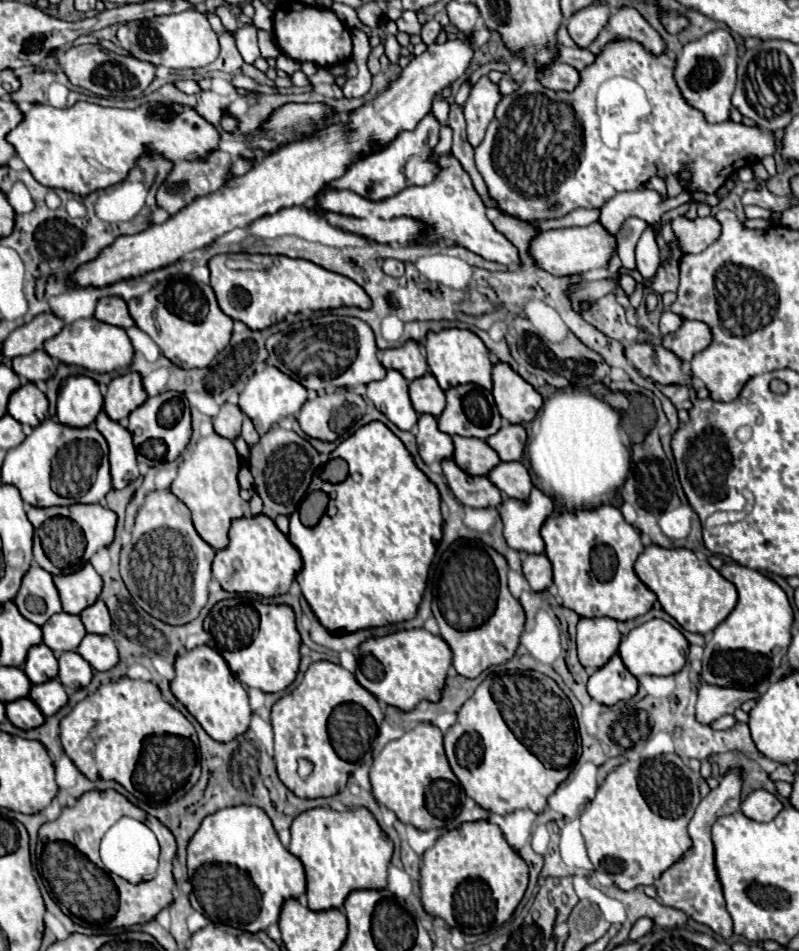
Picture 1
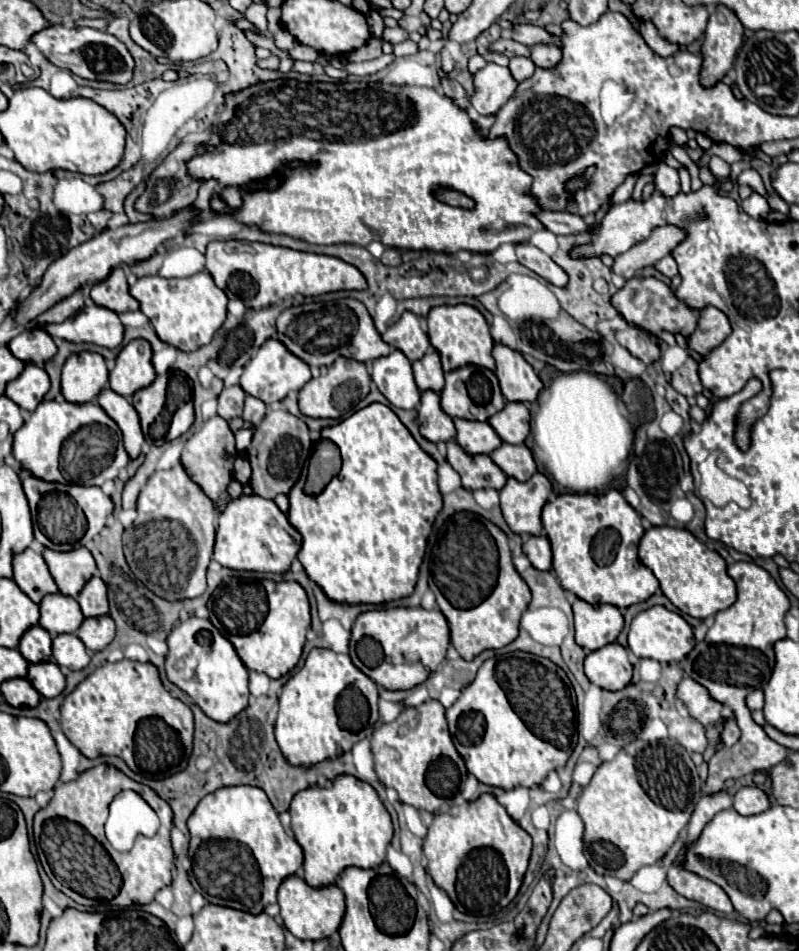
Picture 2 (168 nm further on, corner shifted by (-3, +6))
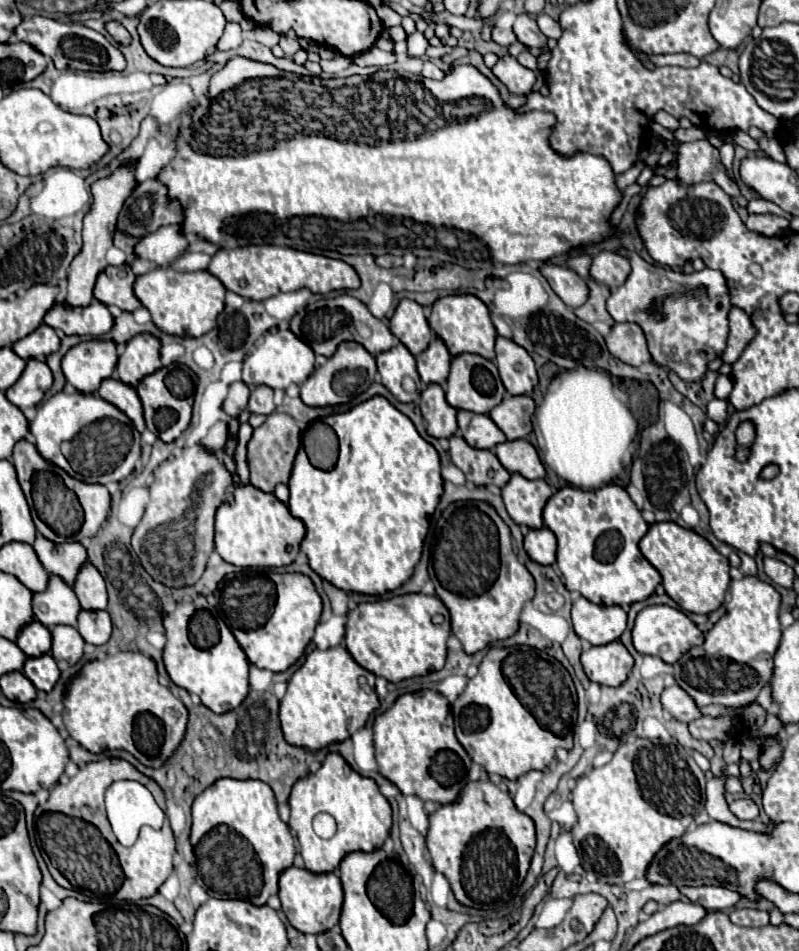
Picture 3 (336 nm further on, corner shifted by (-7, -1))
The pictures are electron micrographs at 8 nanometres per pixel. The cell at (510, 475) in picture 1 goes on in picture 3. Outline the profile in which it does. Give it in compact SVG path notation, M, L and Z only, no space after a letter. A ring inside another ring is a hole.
M519 438L519 440L505 440L493 448L499 462L513 474L519 472L521 476L533 480L545 476L545 466L533 448L531 442Z

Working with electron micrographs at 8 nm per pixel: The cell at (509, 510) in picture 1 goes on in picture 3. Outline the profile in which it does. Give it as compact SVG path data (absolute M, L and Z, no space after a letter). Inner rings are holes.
M511 474L509 482L501 488L509 516L527 528L543 526L543 506L551 494L553 490L545 480L527 480L521 474Z

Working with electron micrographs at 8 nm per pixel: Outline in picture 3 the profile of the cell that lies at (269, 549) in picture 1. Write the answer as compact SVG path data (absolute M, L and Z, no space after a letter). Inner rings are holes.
M251 484L235 486L233 504L223 502L215 514L215 550L223 560L241 568L277 568L291 564L299 552L303 536L303 522L291 516L289 508L277 500L275 494L267 494ZM287 546L291 546L291 552L287 552Z

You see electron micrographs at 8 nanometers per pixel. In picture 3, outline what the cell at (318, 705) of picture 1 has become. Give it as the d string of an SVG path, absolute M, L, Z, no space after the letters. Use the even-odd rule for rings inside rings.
M333 646L327 650L315 648L295 670L289 680L287 692L281 700L281 728L285 740L305 748L325 748L331 742L349 738L353 732L365 726L369 714L379 708L375 694L375 674L361 668L345 646ZM359 678L367 680L369 690L363 690Z

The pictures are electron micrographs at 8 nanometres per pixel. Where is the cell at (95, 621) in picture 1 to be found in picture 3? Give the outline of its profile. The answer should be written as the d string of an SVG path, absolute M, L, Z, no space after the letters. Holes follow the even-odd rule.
M89 560L81 566L77 580L73 584L73 590L79 598L81 608L85 610L105 610L107 608L105 580Z

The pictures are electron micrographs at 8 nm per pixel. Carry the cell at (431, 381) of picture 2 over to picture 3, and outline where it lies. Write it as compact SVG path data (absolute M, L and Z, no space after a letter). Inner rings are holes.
M435 336L433 342L427 346L427 350L417 354L415 358L417 358L417 372L423 384L431 384L431 382L441 386L445 384L449 364L451 364L451 354L441 338Z

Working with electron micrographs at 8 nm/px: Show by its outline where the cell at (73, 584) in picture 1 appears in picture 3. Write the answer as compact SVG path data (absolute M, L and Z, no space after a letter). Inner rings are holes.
M37 534L33 550L37 552L43 568L49 574L61 576L69 586L73 586L79 568L87 562L87 550L83 548L81 542L55 544L47 540L43 534Z

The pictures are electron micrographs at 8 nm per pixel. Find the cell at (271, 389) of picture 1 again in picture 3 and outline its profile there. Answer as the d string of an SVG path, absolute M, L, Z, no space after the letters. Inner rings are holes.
M273 330L265 334L263 344L243 360L243 382L249 384L267 384L273 390L285 390L289 384L299 384L307 380L307 376L315 368L315 352L311 346L297 338L291 330Z

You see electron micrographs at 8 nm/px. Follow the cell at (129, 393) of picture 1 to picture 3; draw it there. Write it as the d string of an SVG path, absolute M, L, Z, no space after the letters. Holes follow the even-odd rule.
M137 334L125 344L125 352L119 356L117 378L125 384L139 384L139 380L161 368L159 356L161 342L153 334Z

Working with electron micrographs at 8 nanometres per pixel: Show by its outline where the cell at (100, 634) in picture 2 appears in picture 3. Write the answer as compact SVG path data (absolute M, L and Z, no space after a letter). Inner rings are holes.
M81 610L77 616L77 630L85 642L101 646L111 636L111 618L105 610L99 612Z

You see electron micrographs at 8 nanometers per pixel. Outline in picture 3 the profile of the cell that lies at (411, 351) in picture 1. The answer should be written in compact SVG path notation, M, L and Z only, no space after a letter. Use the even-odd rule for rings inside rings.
M407 298L399 300L395 314L391 316L389 322L391 322L391 332L409 348L413 356L423 352L433 338L423 306L419 306L415 300Z

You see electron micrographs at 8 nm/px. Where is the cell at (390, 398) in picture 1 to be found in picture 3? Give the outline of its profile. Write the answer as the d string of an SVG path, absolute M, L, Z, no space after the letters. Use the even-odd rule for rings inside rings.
M397 344L377 354L375 358L381 374L381 384L387 386L399 402L415 402L419 398L419 392L405 392L401 384L405 376L411 376L415 382L421 382L415 368L415 356L403 344Z

